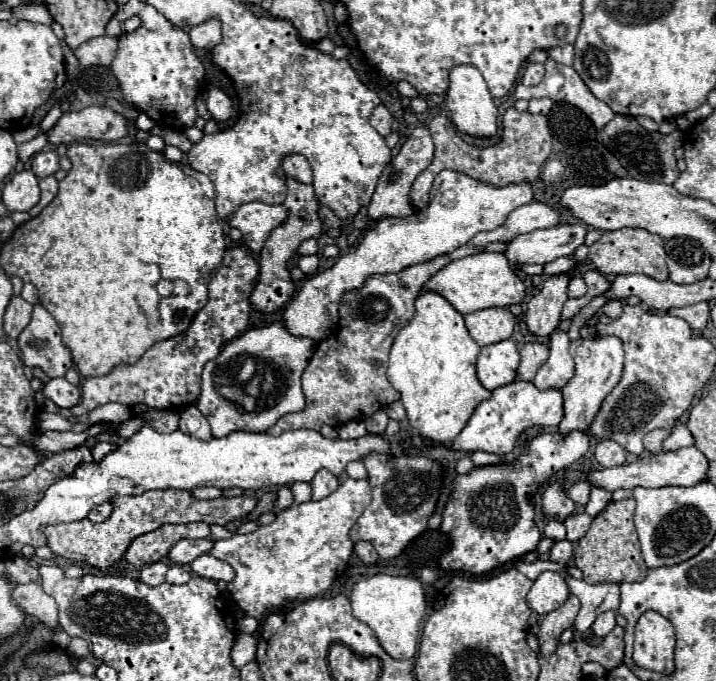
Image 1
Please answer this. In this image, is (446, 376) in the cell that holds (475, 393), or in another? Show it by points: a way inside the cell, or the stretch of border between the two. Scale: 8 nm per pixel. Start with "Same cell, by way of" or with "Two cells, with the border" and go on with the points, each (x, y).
Same cell, by way of (463, 382)

